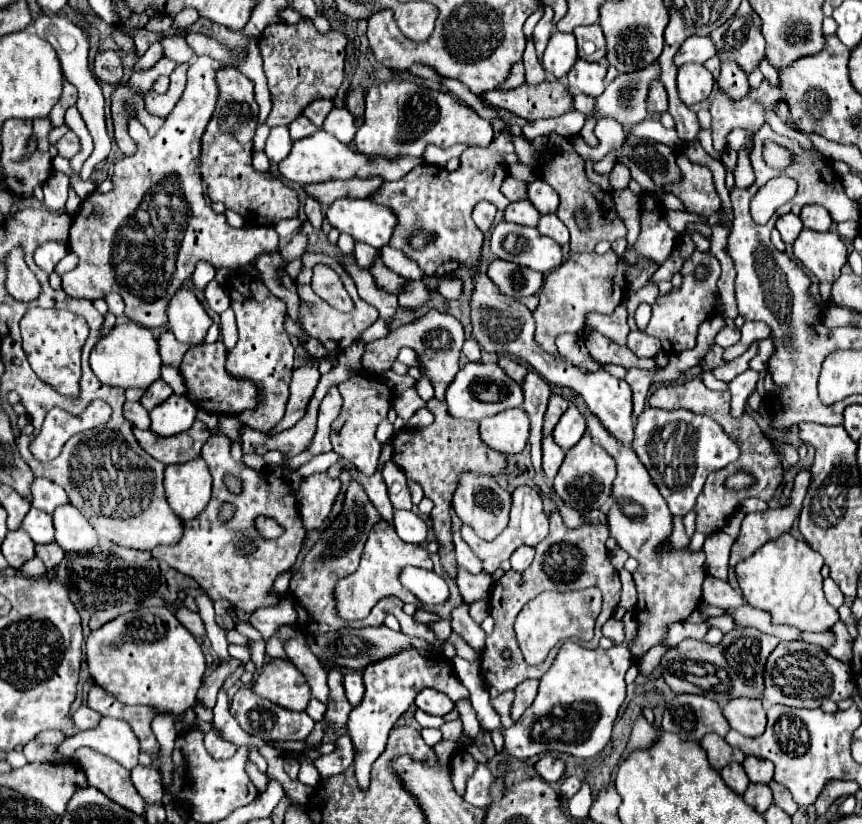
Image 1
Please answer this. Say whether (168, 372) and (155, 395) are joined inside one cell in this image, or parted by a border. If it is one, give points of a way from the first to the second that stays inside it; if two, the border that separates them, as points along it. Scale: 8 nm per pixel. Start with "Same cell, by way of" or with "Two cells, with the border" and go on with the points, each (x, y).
Two cells, with the border (160, 379), (164, 380), (167, 384), (169, 384), (169, 386), (171, 386), (171, 388), (173, 389), (174, 393)

